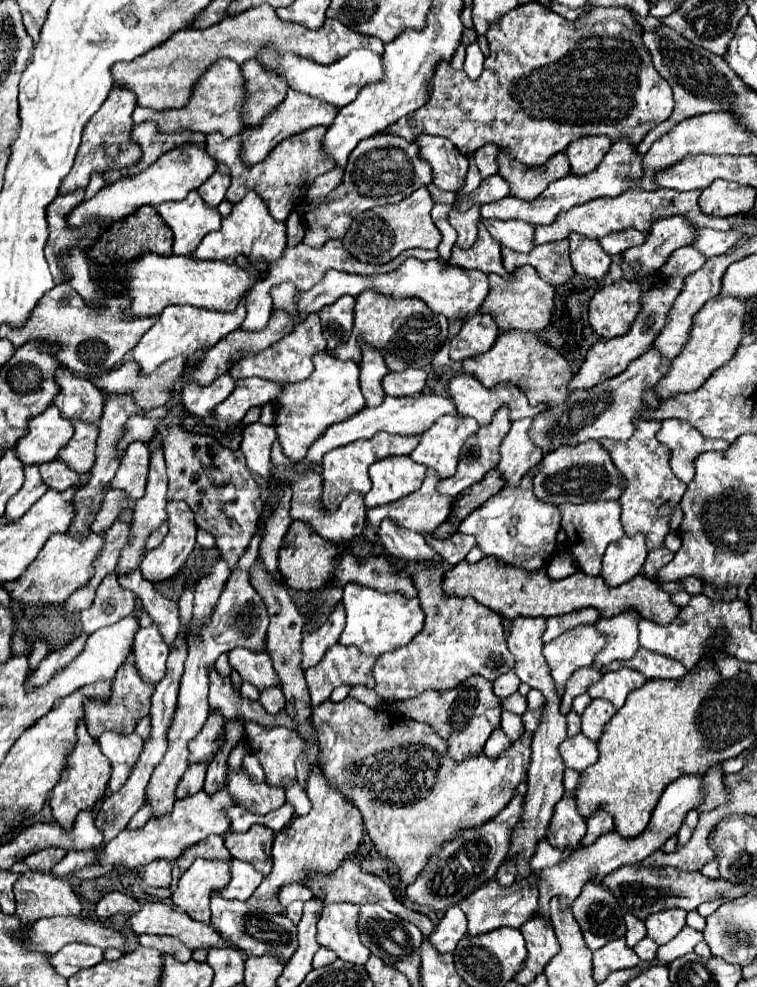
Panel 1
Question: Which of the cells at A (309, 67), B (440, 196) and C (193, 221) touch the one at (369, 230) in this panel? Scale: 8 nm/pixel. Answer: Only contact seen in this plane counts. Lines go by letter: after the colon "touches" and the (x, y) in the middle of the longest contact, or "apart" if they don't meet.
A: apart
B: touches (430, 194)
C: apart

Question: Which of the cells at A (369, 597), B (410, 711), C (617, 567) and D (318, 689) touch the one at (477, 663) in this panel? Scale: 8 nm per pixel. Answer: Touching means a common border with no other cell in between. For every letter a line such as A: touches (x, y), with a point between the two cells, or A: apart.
A: touches (416, 633)
B: touches (444, 691)
C: apart
D: touches (372, 673)

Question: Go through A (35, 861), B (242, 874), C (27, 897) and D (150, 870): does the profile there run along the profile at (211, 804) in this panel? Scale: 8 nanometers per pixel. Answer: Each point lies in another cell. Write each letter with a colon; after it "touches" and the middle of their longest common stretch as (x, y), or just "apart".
A: touches (58, 861)
B: apart
C: touches (56, 876)
D: touches (155, 859)

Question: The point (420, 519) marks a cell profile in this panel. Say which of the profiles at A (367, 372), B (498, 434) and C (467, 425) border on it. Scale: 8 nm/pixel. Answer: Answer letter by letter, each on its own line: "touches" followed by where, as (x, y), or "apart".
A: apart
B: touches (441, 492)
C: touches (434, 471)

